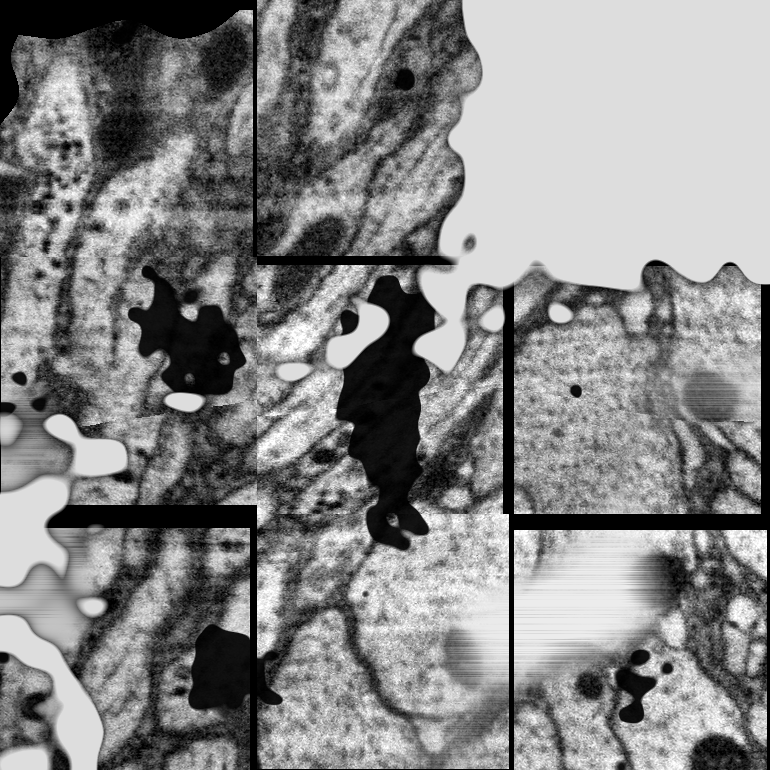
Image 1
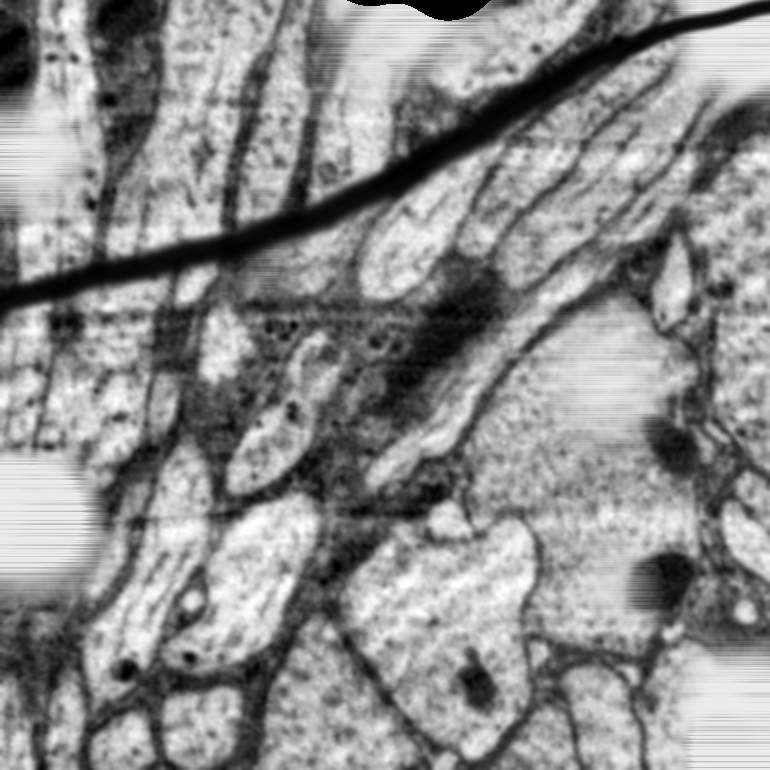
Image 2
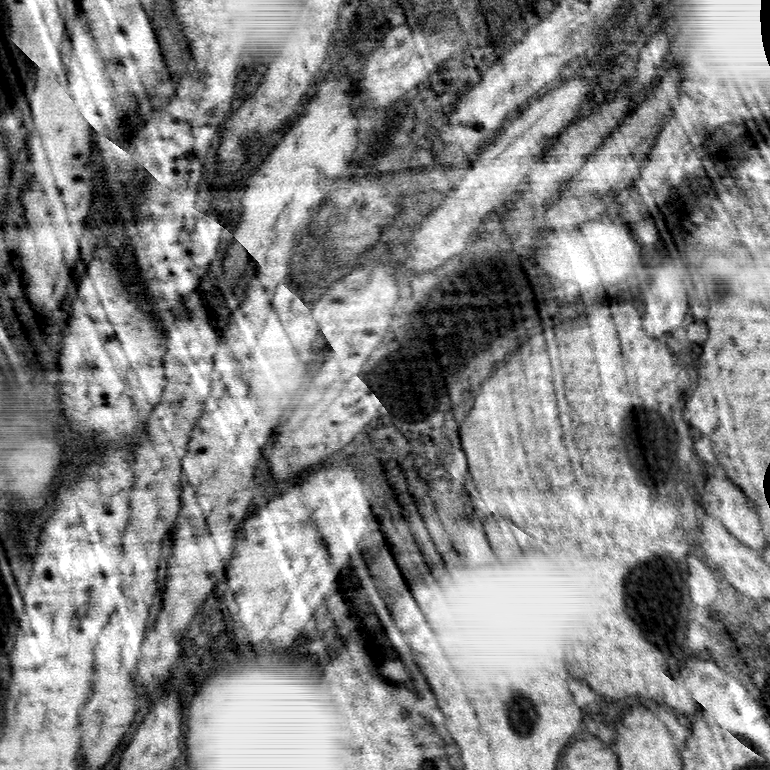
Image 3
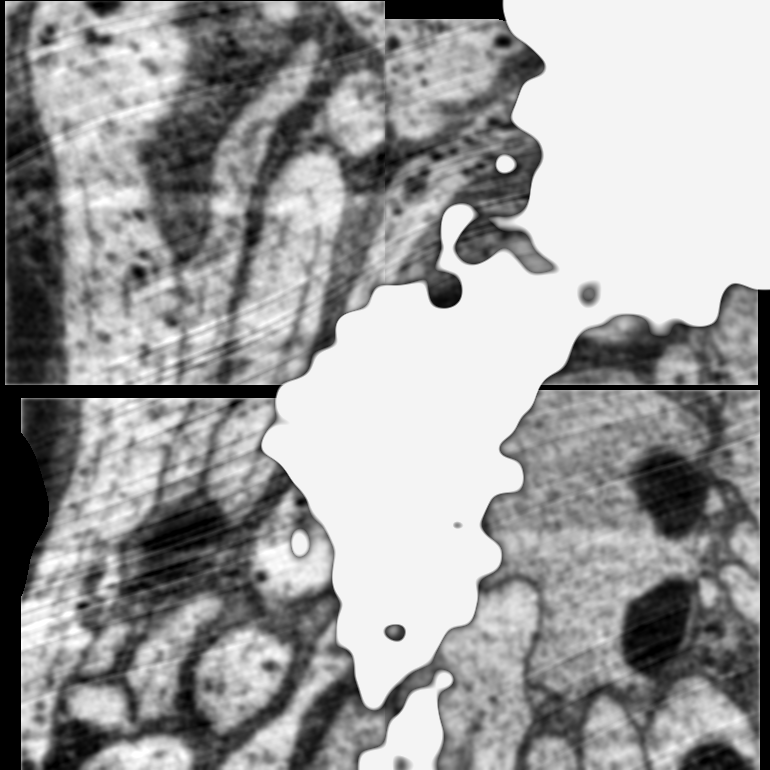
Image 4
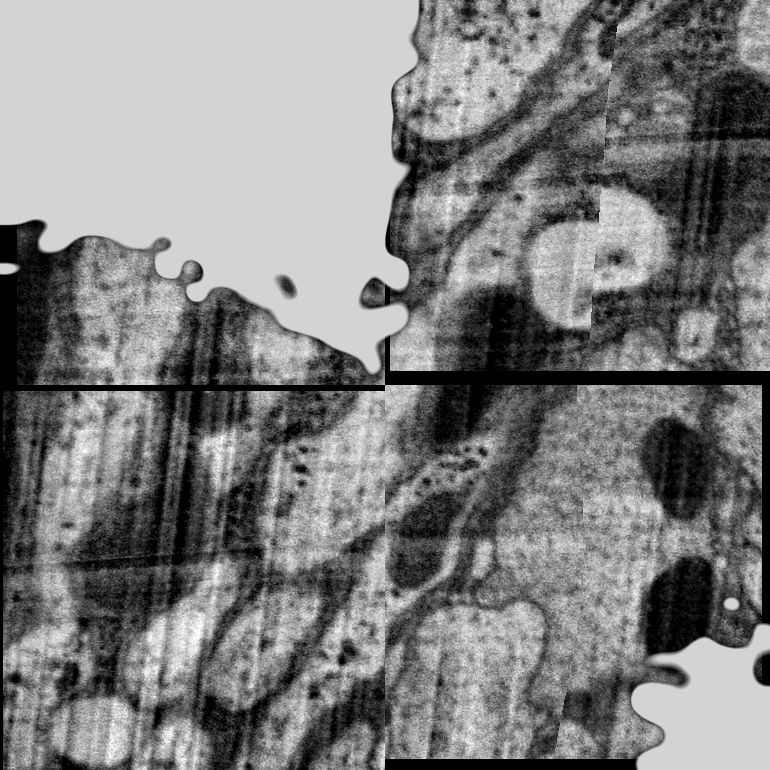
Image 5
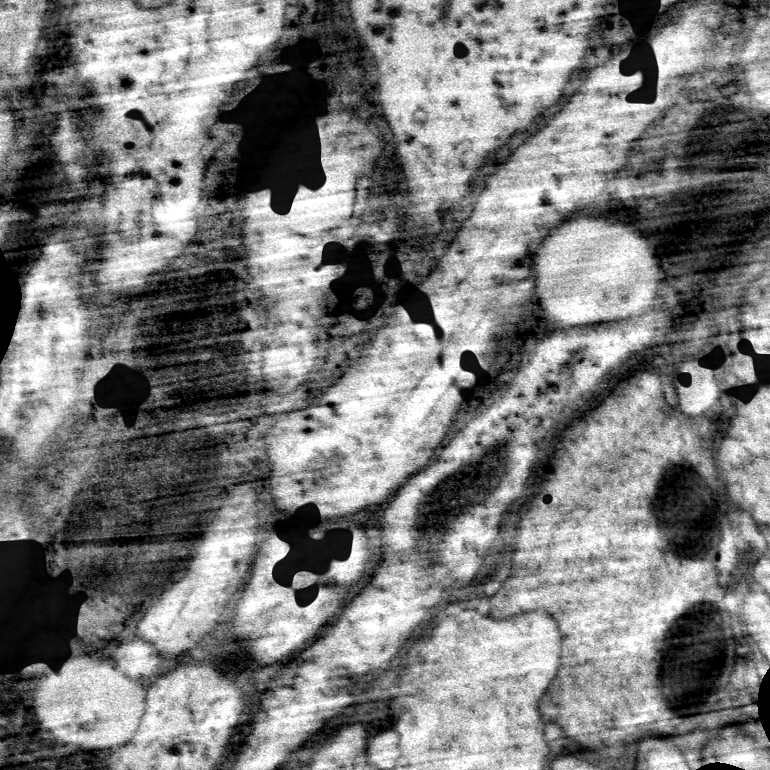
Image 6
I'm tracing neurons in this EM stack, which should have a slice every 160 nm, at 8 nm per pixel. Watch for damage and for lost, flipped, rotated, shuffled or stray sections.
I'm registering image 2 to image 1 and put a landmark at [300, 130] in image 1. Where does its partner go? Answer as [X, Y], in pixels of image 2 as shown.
[318, 150]

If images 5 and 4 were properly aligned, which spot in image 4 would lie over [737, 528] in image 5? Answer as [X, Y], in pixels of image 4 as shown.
[727, 561]

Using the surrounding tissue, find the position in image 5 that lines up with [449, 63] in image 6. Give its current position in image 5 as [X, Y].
[452, 66]

